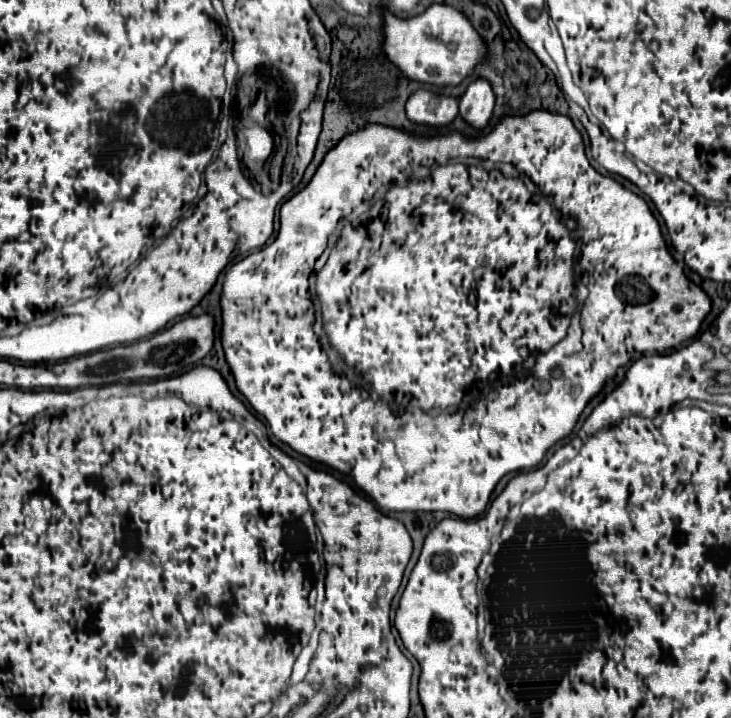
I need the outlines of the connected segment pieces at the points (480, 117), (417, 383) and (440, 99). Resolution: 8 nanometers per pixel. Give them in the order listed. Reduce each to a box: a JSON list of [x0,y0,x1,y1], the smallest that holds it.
[[460,78,494,130],[220,110,710,518],[406,90,458,126]]

